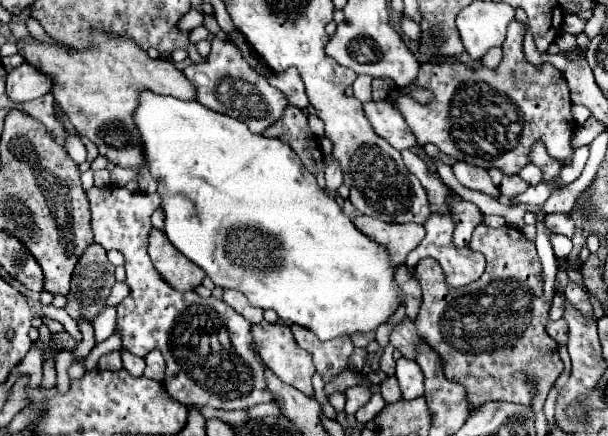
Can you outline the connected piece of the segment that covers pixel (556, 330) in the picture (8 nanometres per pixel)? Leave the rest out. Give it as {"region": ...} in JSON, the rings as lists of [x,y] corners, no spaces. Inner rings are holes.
{"region":[[[560,318],[560,320],[556,320],[556,322],[548,322],[548,324],[546,324],[546,332],[548,332],[558,344],[566,344],[566,340],[568,340],[568,336],[566,336],[566,320],[564,320],[564,318]]]}

